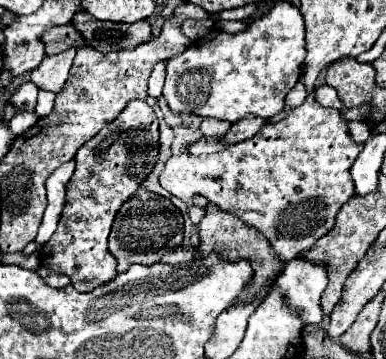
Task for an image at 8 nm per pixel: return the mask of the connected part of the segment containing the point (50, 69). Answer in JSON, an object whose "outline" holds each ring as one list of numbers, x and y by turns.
{"outline":[[67,49,61,55,65,55,65,63,59,59,43,59,41,65,31,71,31,81,39,89,57,93,63,87,63,83,67,81,67,75,69,75,69,69,75,57,75,49]]}

